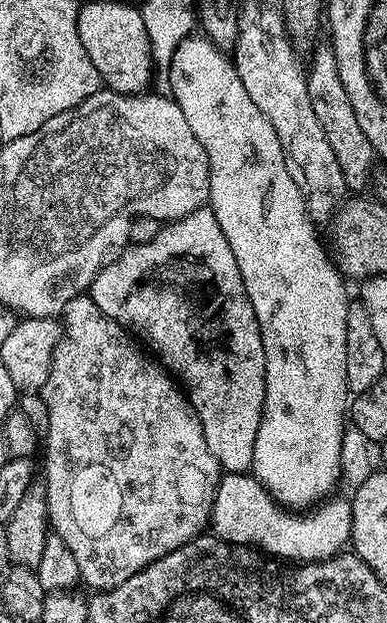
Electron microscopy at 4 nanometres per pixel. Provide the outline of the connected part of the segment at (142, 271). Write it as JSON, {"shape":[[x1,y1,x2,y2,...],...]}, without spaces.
{"shape":[[210,207,198,208,192,214,173,221,169,226,159,228,162,229,151,240,146,240,143,244,131,243,103,266,96,274,94,282,89,286,89,298,92,302,96,302,96,306,100,306,100,310,104,310,104,314,108,314,108,318,112,318,120,327,137,337,157,357,162,367,177,377,190,404,200,418,200,426,204,426,204,442,208,442,208,450,212,450,219,469,226,474,232,472,245,473,252,462,252,454,256,446,256,432,260,430,264,398,266,397,266,369,262,366,254,368,254,361,263,361,262,350,256,348,256,345,259,345,262,341,260,326,256,322,256,310,252,310,248,290,244,290,244,278,240,278,240,266,236,266,236,257,232,254,232,246,228,246,228,238,224,238,224,230,220,230,220,226,216,222,216,214]]}

